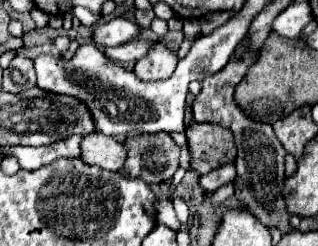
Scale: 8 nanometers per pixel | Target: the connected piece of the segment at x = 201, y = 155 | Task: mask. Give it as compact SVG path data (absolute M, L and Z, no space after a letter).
M194 122L186 128L186 138L190 146L190 166L198 174L206 174L236 158L234 136L222 126Z

